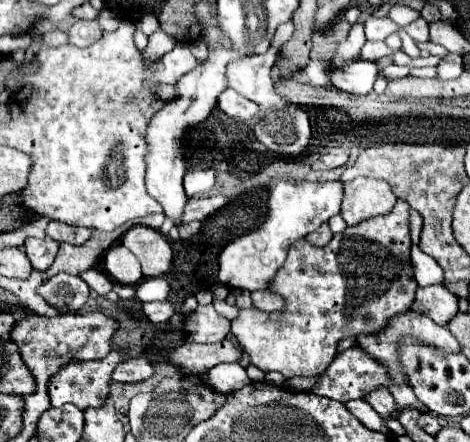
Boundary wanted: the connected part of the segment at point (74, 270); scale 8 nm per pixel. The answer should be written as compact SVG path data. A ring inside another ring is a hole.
M146 215L142 219L134 219L134 221L128 221L124 223L122 227L118 227L116 231L110 231L110 233L104 233L104 231L94 231L92 237L76 247L76 245L70 245L70 243L62 243L60 249L58 249L58 255L56 255L56 261L46 269L46 277L50 275L58 275L58 273L70 273L70 275L80 275L84 273L86 269L90 269L96 259L108 251L116 241L122 239L122 235L134 227L134 225L146 225L146 227L154 227L154 225L162 225L164 221L164 215Z

